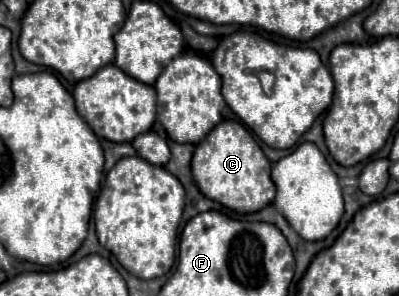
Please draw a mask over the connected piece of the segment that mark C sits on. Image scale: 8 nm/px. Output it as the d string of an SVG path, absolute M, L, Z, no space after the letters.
M221 121L211 129L211 133L195 147L191 169L199 191L207 199L221 203L239 215L261 211L275 197L271 163L253 139L251 131L237 121Z

